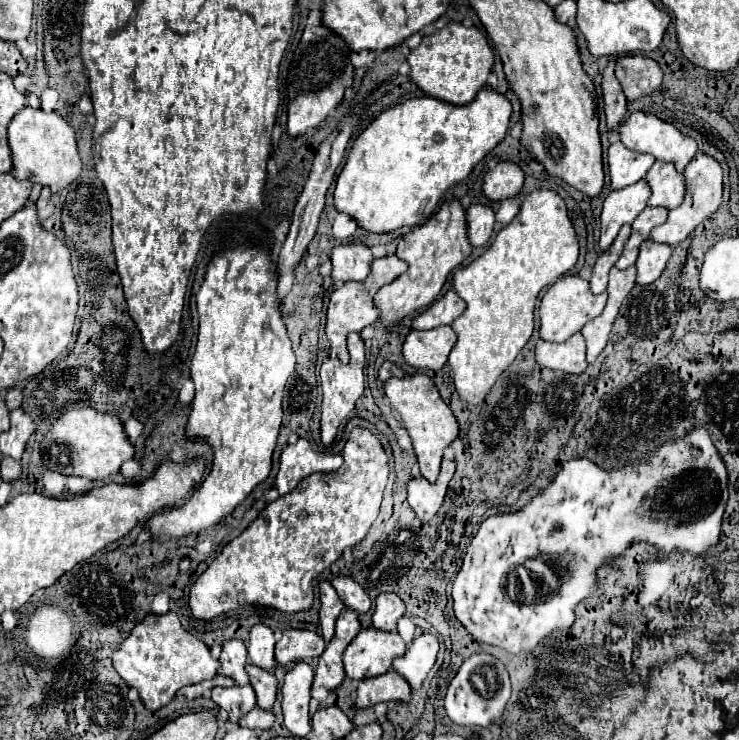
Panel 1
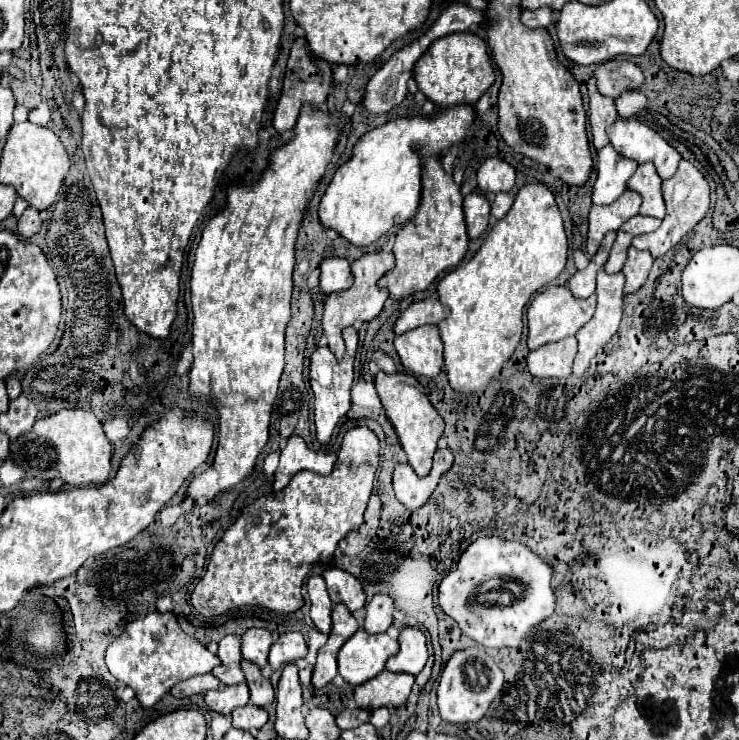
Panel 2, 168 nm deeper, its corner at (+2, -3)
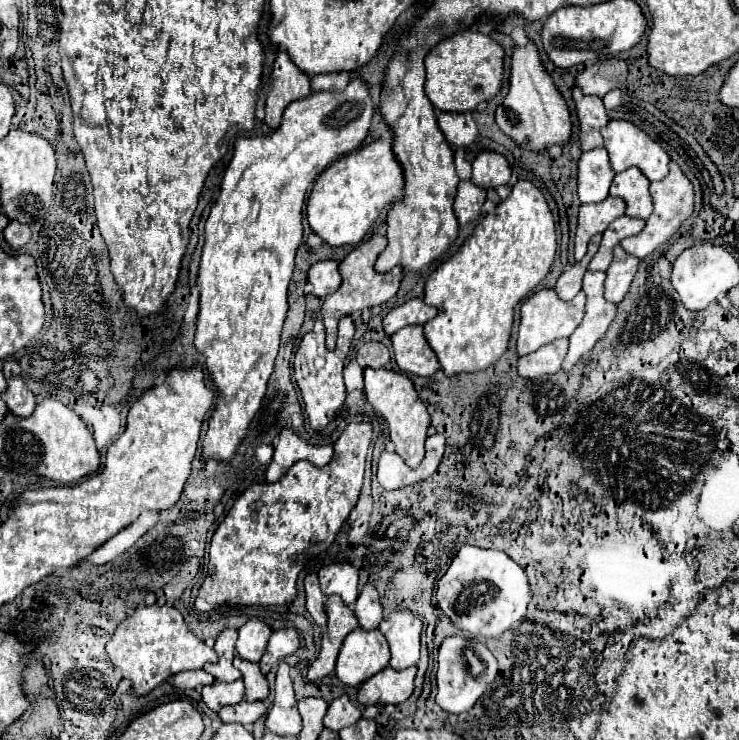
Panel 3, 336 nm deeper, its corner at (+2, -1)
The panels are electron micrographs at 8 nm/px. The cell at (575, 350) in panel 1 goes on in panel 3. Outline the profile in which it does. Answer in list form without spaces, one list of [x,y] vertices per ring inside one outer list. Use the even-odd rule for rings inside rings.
[[[555,339],[553,343],[543,345],[535,353],[529,353],[525,357],[519,357],[517,361],[517,373],[525,379],[537,379],[541,375],[553,375],[561,369],[561,363],[565,359],[567,339]]]

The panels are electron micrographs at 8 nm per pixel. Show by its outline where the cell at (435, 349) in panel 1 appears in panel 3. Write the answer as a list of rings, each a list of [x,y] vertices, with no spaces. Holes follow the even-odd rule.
[[[421,325],[399,329],[397,333],[391,335],[391,343],[395,353],[395,363],[403,373],[431,377],[439,369],[439,361],[435,353],[429,349]]]

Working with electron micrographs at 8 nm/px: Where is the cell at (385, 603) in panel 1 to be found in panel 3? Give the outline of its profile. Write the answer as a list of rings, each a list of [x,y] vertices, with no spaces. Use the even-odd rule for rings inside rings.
[[[365,585],[361,589],[361,593],[353,605],[353,611],[355,611],[355,617],[359,619],[361,629],[365,629],[365,631],[371,631],[381,623],[383,609],[379,603],[377,589],[373,585]]]

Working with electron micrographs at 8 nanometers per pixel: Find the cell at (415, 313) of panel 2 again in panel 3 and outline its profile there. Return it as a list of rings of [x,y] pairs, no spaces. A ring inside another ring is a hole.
[[[409,299],[403,305],[391,309],[385,319],[383,319],[383,331],[385,335],[393,335],[395,331],[399,331],[401,327],[407,325],[423,325],[429,319],[433,319],[435,307],[423,303],[423,299]]]

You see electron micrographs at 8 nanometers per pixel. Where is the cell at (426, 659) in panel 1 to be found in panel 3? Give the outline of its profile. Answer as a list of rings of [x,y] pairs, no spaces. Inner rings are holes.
[[[395,611],[387,617],[387,621],[391,625],[385,633],[391,649],[389,665],[397,671],[415,665],[419,661],[421,649],[421,619],[409,611]]]

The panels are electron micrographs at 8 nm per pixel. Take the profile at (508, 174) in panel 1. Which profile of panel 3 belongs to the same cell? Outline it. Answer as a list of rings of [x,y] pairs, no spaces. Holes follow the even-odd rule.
[[[481,151],[473,163],[473,177],[471,181],[481,185],[483,189],[497,189],[501,185],[507,185],[511,179],[511,169],[509,163],[503,155],[495,153],[495,151]]]

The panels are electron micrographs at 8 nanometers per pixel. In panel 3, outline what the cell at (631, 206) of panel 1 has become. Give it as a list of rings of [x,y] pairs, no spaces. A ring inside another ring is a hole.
[[[607,197],[605,201],[595,205],[581,205],[575,233],[575,261],[581,261],[581,257],[585,255],[589,239],[595,233],[603,233],[607,225],[621,215],[625,215],[625,203],[617,197]]]

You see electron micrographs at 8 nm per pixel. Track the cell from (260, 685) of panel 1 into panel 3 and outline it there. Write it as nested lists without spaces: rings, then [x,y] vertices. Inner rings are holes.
[[[235,657],[233,665],[241,671],[245,683],[245,701],[263,701],[269,695],[269,685],[265,675],[259,671],[257,663],[249,663],[245,659]]]

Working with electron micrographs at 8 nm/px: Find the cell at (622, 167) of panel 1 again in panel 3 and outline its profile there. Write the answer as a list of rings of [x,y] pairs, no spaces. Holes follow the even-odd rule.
[[[603,147],[581,153],[581,157],[577,161],[577,197],[579,197],[579,201],[581,203],[599,203],[599,201],[607,199],[613,177],[615,177],[613,169],[609,169],[609,157]]]

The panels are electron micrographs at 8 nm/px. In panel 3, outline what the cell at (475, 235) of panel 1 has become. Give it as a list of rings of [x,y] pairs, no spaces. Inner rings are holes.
[[[463,179],[455,197],[455,215],[461,225],[475,221],[481,215],[481,207],[485,203],[485,189],[477,187],[473,181]]]

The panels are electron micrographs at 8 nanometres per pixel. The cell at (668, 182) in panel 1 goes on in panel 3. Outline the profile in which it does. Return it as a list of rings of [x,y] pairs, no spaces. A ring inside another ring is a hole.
[[[627,169],[623,173],[617,173],[611,183],[609,195],[625,201],[625,215],[629,217],[647,219],[653,211],[653,201],[649,197],[649,181],[645,181],[645,175],[639,169]]]

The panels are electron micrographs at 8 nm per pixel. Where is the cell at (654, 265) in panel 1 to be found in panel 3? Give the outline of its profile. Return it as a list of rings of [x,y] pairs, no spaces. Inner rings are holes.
[[[615,245],[613,249],[613,261],[609,265],[609,269],[605,271],[607,279],[605,279],[605,299],[611,303],[619,303],[625,293],[629,291],[629,285],[637,273],[639,267],[639,259],[629,257],[627,253],[623,253],[621,245]]]

